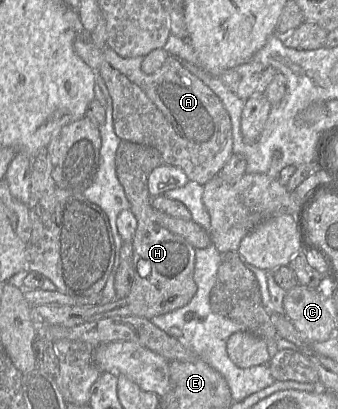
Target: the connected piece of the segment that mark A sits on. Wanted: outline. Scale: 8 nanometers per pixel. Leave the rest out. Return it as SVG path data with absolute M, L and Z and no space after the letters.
M109 47L102 51L102 62L98 72L112 98L115 134L122 141L155 148L161 154L164 165L180 168L189 181L204 186L222 170L233 154L230 116L219 97L190 73L178 58L169 55L162 67L152 74L142 71L143 59L143 56L121 57Z

